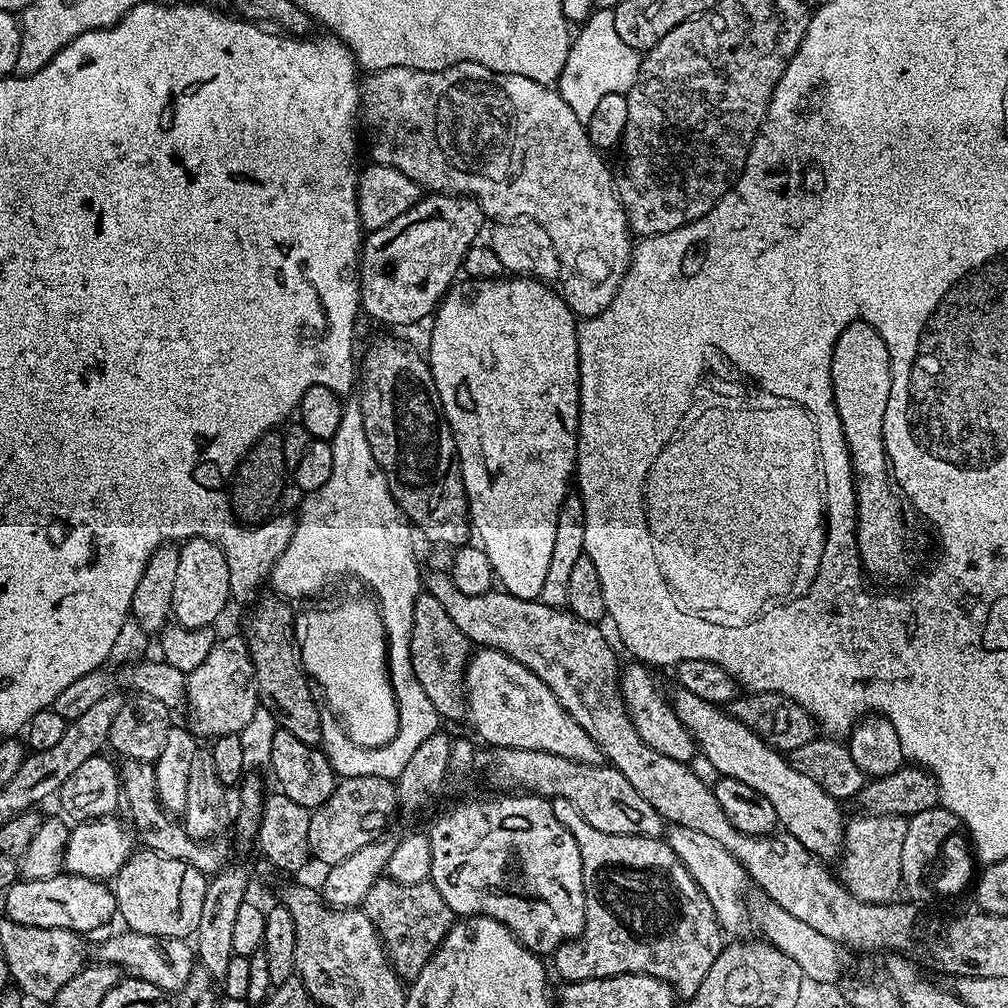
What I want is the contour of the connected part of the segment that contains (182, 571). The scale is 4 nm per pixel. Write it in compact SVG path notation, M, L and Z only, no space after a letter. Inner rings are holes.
M196 536L179 545L178 574L174 581L172 616L175 623L184 628L210 628L230 604L230 566L226 566L226 554L215 539Z

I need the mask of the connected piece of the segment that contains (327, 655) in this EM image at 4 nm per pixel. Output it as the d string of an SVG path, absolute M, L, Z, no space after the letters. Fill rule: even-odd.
M352 596L346 602L340 602L334 606L326 608L310 608L302 613L297 613L297 621L302 621L300 632L300 641L298 647L300 649L300 658L304 664L304 671L308 673L309 679L320 689L321 695L325 696L327 704L331 710L338 716L341 730L349 737L349 739L360 748L377 748L385 745L393 740L394 736L400 729L400 710L397 706L396 695L393 693L390 679L388 677L387 665L387 636L385 634L384 620L381 618L380 609L377 604L364 600L362 597Z

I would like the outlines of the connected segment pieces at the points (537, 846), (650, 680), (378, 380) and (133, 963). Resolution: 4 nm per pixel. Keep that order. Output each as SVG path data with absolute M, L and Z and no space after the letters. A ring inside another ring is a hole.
M531 794L496 795L500 796L488 796L485 800L464 800L461 804L454 805L449 812L442 813L433 822L432 832L427 833L432 851L430 881L442 894L446 905L457 917L485 916L486 918L494 918L505 924L530 951L537 954L555 953L557 949L567 944L569 940L573 940L584 929L584 879L582 878L582 854L578 854L578 839L573 832L566 830L566 826L562 826L562 822L558 822L558 818L554 818L551 800Z
M632 662L632 665L625 667L620 673L620 696L628 711L630 722L634 730L638 730L638 738L650 746L658 754L666 754L666 758L674 758L674 762L682 762L691 765L692 759L697 759L698 749L694 738L678 722L678 714L674 714L672 701L662 689L656 685L656 680L651 676L649 665L643 662Z
M384 340L374 345L368 357L362 360L362 383L359 388L358 407L366 422L366 440L370 442L370 450L378 466L382 466L382 474L386 474L394 502L398 502L408 517L408 523L419 535L421 532L436 544L463 546L469 543L473 530L468 519L468 495L462 482L460 461L456 458L456 443L444 417L444 407L440 404L427 359L400 340Z
M120 930L117 936L106 937L97 946L95 959L101 964L118 966L129 977L150 982L169 994L181 992L190 974L198 966L198 957L187 939L162 938L127 930Z

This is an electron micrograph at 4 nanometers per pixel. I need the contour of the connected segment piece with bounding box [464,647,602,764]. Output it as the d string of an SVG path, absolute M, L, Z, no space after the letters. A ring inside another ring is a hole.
M477 647L471 653L464 669L464 695L467 719L472 719L477 734L493 749L546 750L546 754L558 754L558 758L570 758L579 764L601 763L600 748L570 718L550 686L538 674L526 670L522 662L514 662L498 650Z

